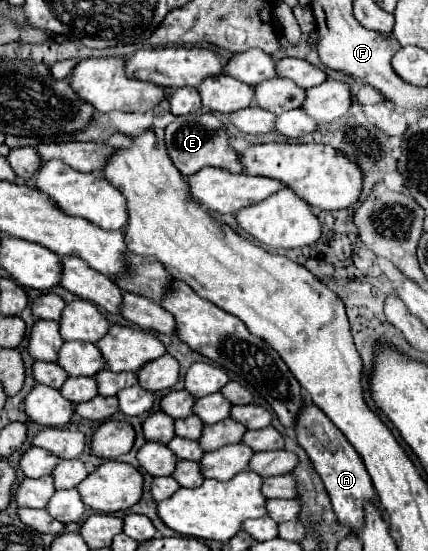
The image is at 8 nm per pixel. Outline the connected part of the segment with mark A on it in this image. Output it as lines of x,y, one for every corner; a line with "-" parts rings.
312,402
306,404
306,410
302,410
302,418
298,418
296,436
298,436
298,444
306,450
306,454
310,456
316,472
320,474
320,478
326,486
326,492
330,496
336,520
342,526
348,526
350,532
360,534
362,526
364,526
364,506
366,506
366,502
380,506
376,490
372,486
368,470
364,468
364,462
362,462
360,454
344,438
344,434
332,424
332,420

